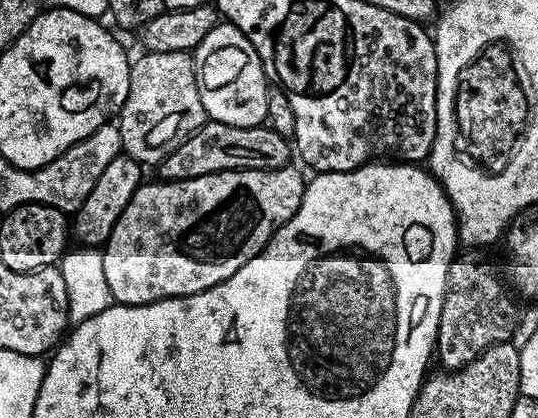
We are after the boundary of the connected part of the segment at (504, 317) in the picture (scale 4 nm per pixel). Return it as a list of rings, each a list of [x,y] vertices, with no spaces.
[[[481,252],[458,253],[447,272],[447,288],[443,296],[443,312],[439,316],[439,328],[437,329],[437,345],[435,347],[436,361],[441,361],[446,371],[461,370],[467,364],[471,364],[479,358],[487,348],[491,348],[500,342],[510,341],[519,321],[519,311],[509,295],[510,287],[501,283],[497,270],[484,258]]]

